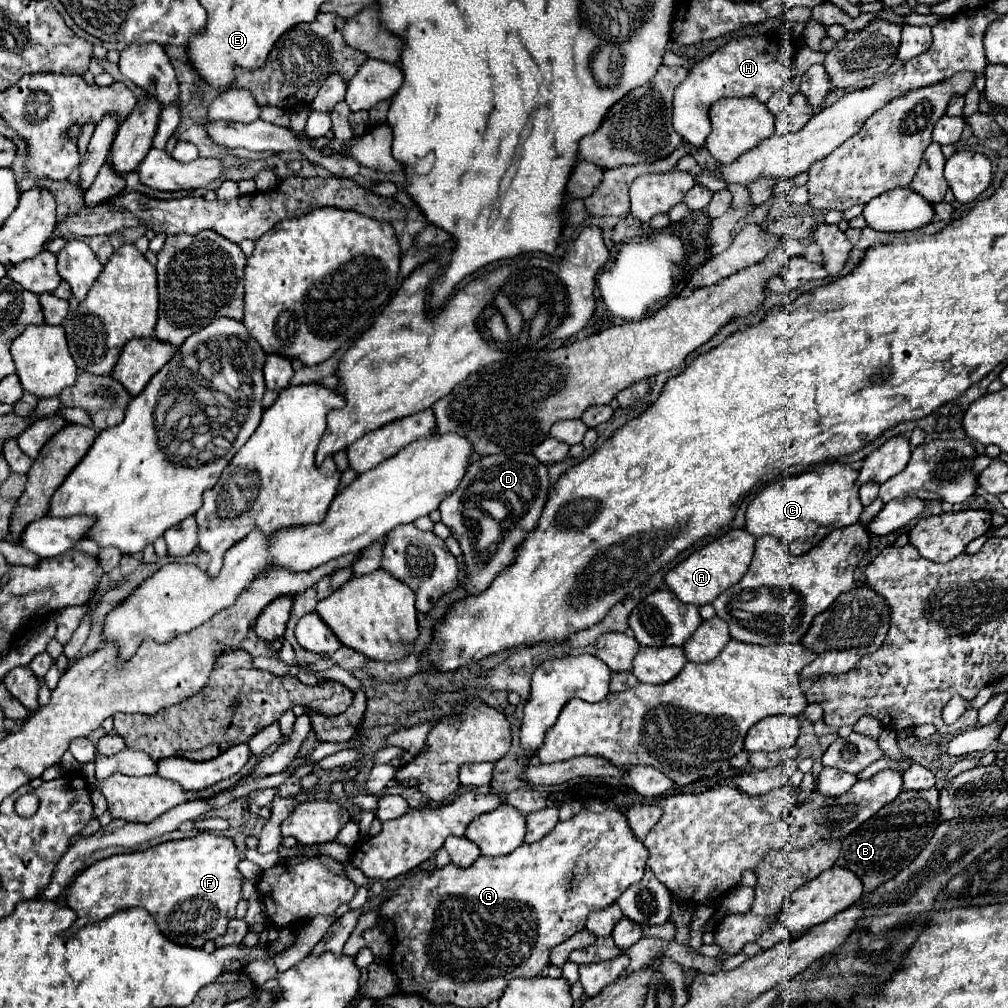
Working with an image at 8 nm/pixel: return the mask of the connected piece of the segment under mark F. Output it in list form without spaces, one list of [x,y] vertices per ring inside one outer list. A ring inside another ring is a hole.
[[[210,831],[198,833],[196,837],[182,839],[182,841],[166,841],[146,851],[126,853],[126,855],[112,855],[90,865],[82,871],[68,889],[68,907],[78,913],[76,923],[70,927],[68,935],[74,935],[86,923],[98,923],[116,911],[128,907],[144,907],[150,911],[160,925],[162,933],[172,939],[174,943],[188,945],[188,947],[202,947],[206,941],[214,941],[216,937],[224,935],[226,923],[236,915],[236,905],[242,899],[242,873],[238,871],[240,851],[236,849],[234,841]]]

